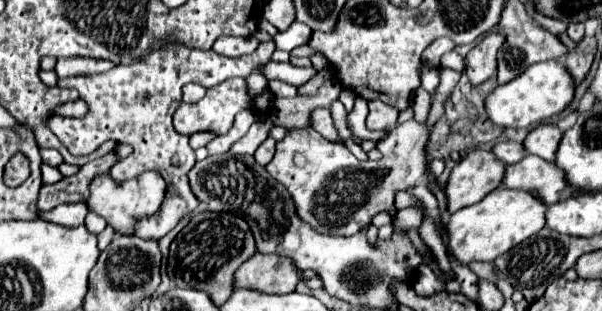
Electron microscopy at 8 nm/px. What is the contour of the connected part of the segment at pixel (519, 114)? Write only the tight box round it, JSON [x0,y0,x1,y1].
[485,60,575,128]

